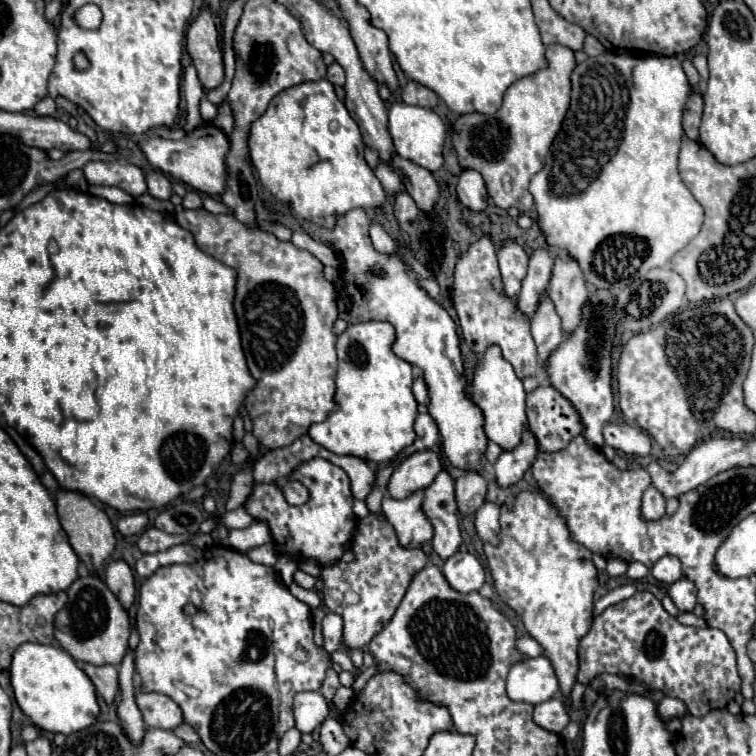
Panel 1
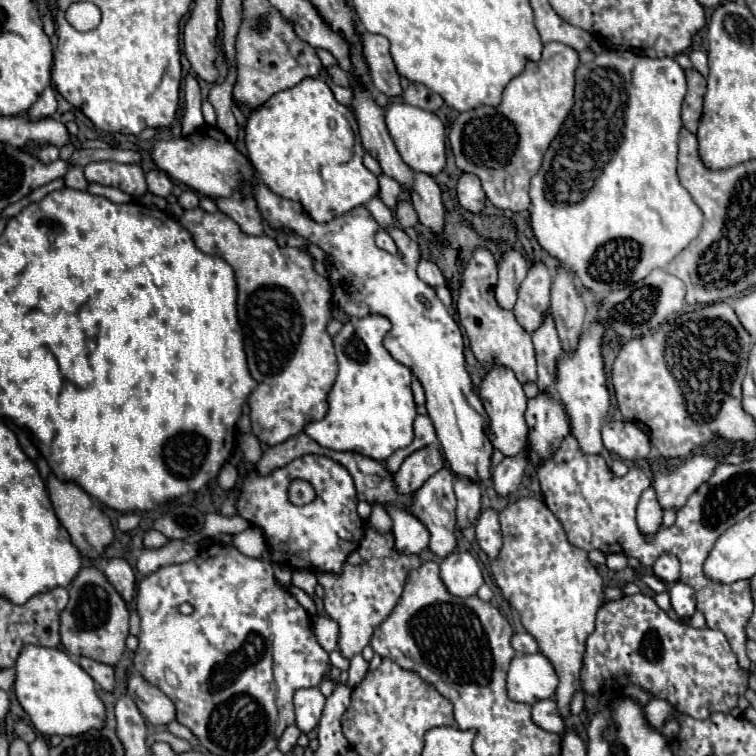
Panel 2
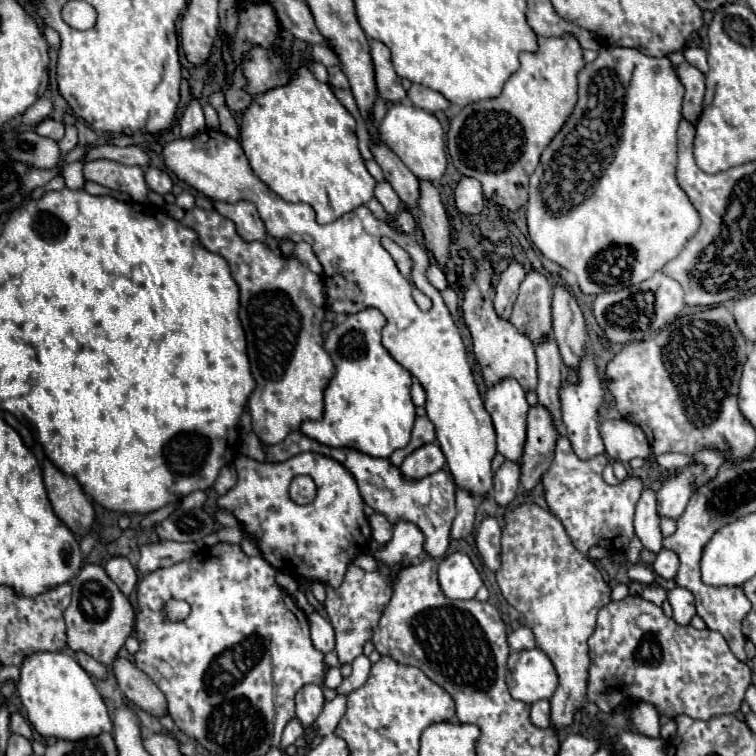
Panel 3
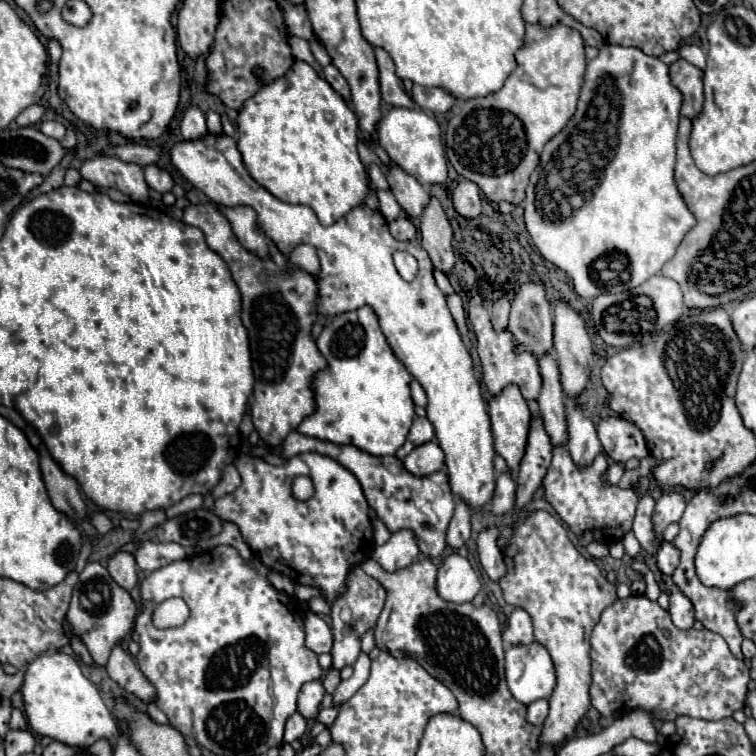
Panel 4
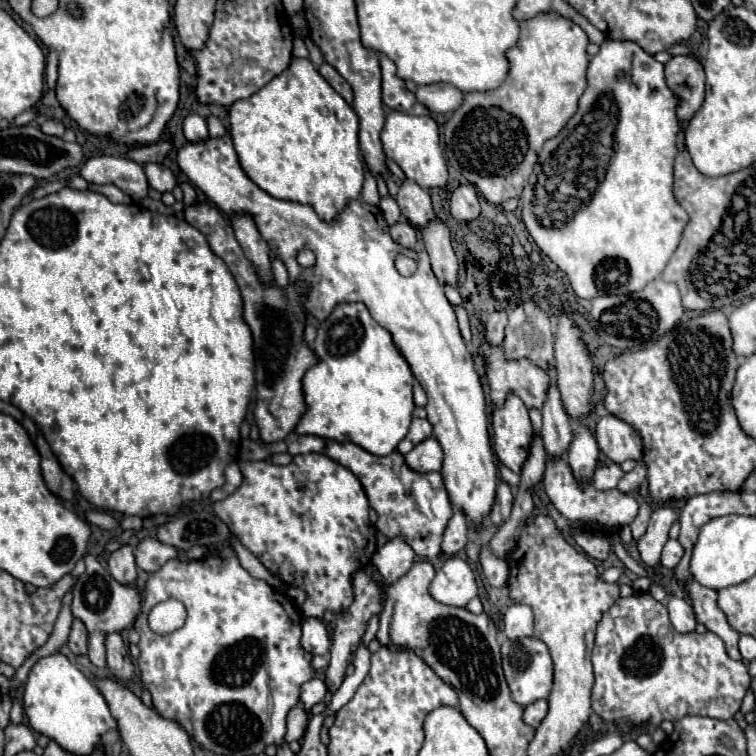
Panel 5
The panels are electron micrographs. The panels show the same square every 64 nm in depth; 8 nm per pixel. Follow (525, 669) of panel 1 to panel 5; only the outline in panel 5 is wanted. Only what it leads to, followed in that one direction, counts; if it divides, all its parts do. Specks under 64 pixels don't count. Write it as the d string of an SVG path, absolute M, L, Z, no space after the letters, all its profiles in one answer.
M530 636L502 642L502 668L516 704L528 706L540 698L548 698L552 688L552 658L542 640Z

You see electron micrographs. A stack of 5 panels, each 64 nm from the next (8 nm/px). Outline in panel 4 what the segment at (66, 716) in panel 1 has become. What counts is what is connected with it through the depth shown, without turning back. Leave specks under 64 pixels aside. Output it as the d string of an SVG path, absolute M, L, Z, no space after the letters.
M52 652L30 662L24 676L22 698L28 724L36 734L50 736L62 744L72 744L78 748L88 748L88 744L94 744L100 738L106 738L112 746L116 746L120 736L118 722L106 708L98 688L82 674L78 662L72 656L64 652Z

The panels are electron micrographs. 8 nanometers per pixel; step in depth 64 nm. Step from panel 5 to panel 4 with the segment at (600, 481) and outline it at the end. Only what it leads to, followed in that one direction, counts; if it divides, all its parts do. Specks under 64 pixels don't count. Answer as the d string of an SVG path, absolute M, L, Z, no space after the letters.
M616 462L610 464L608 470L606 470L606 482L604 484L608 484L608 486L618 484L618 480L622 478L622 474L624 474L624 468L620 464L616 464Z

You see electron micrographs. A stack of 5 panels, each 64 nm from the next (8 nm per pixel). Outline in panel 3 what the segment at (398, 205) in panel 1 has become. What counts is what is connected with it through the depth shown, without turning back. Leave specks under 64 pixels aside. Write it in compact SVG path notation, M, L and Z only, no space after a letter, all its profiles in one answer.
M408 210L398 212L398 214L394 216L394 224L396 224L396 228L398 228L400 232L404 232L404 234L414 234L414 230L416 230L414 216L412 216Z

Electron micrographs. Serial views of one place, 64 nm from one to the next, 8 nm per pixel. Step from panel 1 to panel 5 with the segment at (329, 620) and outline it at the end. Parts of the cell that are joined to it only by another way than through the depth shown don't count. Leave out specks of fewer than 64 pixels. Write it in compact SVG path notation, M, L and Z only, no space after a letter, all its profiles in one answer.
M304 618L300 644L310 654L328 654L330 636L324 622L318 618Z

